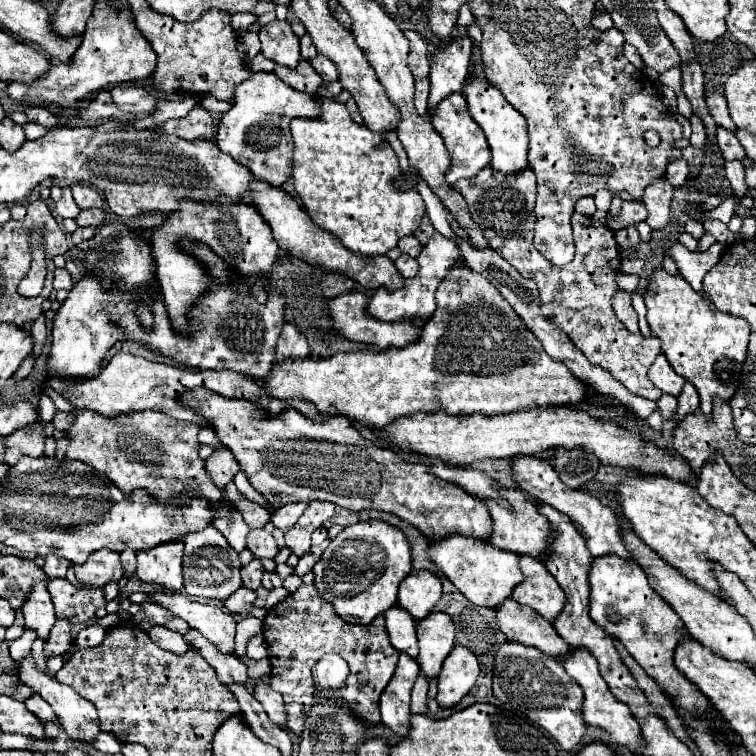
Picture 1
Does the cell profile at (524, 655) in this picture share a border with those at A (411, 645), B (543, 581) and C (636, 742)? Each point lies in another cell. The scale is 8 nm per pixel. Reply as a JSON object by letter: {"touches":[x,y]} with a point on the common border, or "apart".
{"A":"apart","B":"apart","C":{"touches":[579,686]}}

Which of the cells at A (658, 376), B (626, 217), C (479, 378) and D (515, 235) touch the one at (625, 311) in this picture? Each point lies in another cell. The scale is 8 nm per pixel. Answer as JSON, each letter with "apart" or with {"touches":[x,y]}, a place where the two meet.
{"A":"apart","B":"apart","C":"apart","D":{"touches":[617,316]}}

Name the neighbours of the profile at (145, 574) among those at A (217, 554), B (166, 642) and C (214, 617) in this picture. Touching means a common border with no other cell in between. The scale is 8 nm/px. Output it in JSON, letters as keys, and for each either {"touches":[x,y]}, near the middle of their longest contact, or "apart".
{"A":{"touches":[182,564]},"B":"apart","C":{"touches":[168,589]}}

